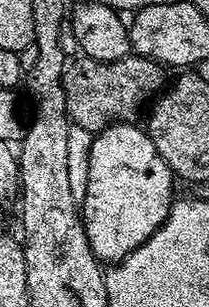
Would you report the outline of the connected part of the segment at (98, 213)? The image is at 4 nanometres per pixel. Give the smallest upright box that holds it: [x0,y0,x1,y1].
[80,123,176,263]

